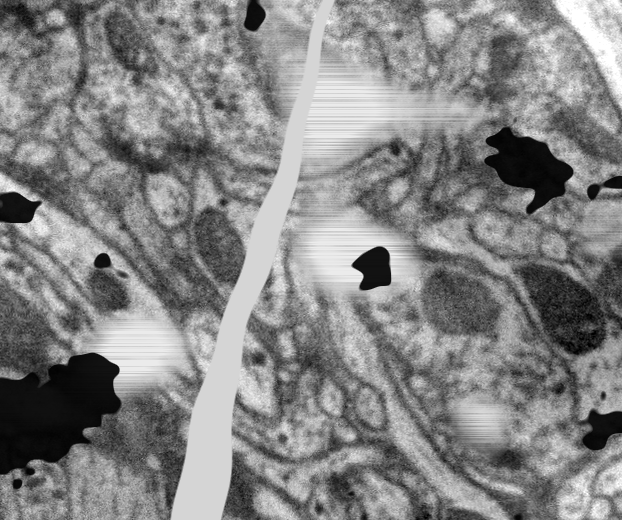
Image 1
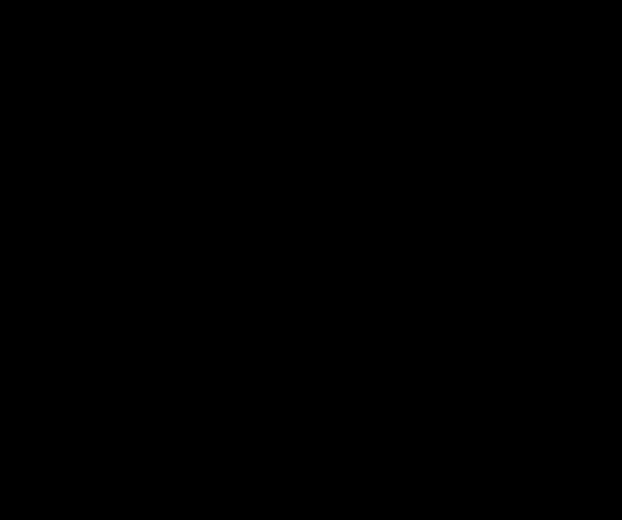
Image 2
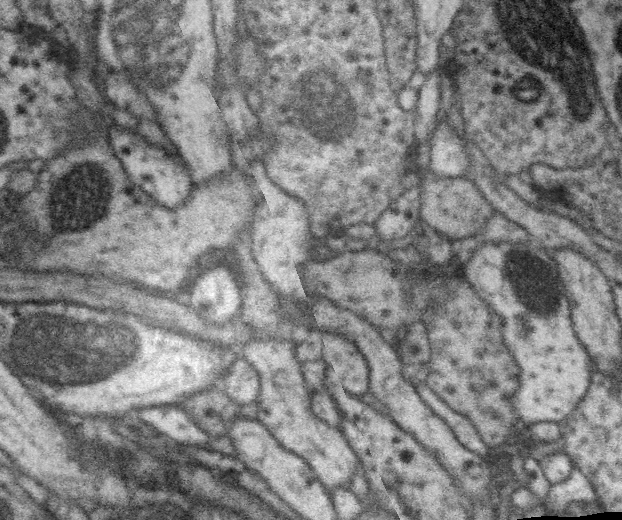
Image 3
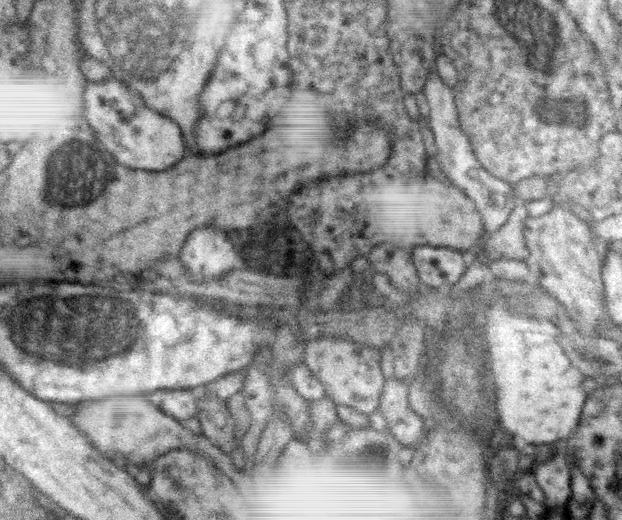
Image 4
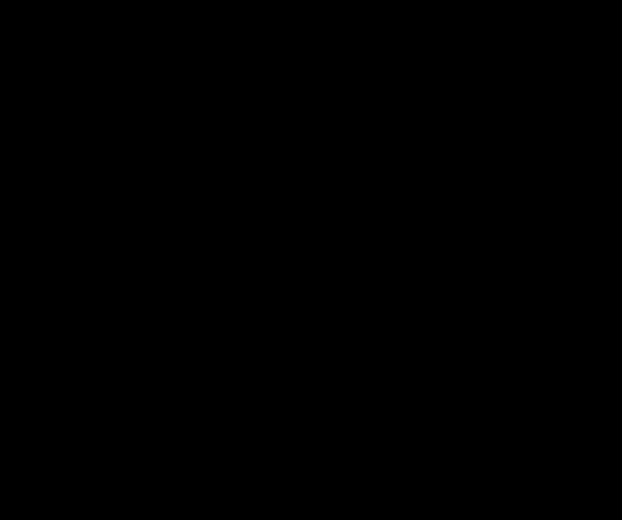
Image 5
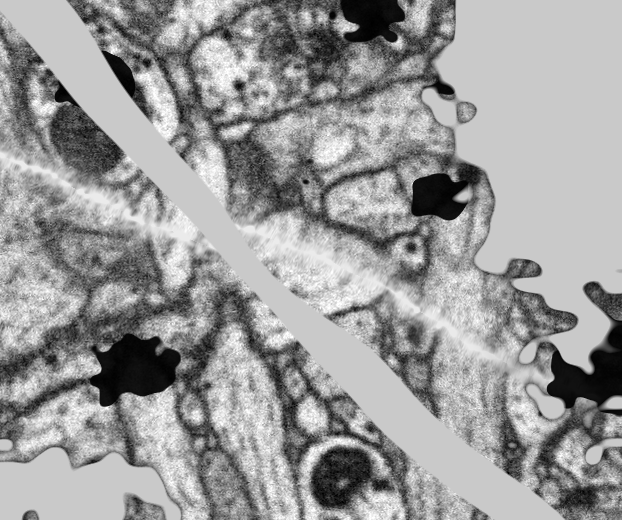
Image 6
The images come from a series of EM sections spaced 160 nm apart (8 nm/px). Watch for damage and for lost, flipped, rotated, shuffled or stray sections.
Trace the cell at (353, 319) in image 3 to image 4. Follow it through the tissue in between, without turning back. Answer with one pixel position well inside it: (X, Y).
(407, 427)

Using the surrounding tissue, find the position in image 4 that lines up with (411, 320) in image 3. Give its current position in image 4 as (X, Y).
(418, 337)

